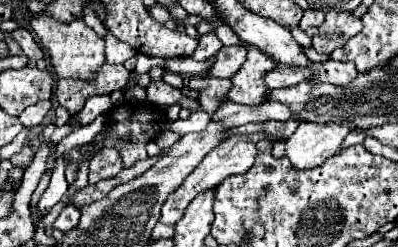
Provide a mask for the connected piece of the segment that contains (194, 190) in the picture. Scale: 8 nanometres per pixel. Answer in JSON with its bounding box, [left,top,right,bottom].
[161,134,271,224]

